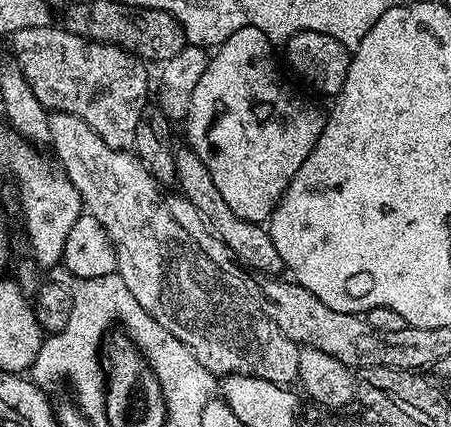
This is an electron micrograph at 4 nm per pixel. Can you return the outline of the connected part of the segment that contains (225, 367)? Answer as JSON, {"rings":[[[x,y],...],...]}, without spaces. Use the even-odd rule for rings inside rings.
{"rings":[[[52,111],[49,115],[50,147],[55,147],[55,156],[59,159],[58,167],[70,178],[73,186],[79,191],[83,207],[105,230],[111,239],[111,245],[117,258],[117,274],[125,282],[129,294],[141,302],[141,306],[169,334],[179,338],[197,356],[205,369],[216,377],[251,376],[263,378],[265,382],[291,386],[299,379],[299,350],[295,344],[256,304],[243,295],[238,288],[232,288],[222,274],[205,258],[201,249],[173,222],[169,214],[164,193],[146,165],[135,154],[122,148],[110,148],[101,142],[99,135],[81,118],[68,112]]]}

